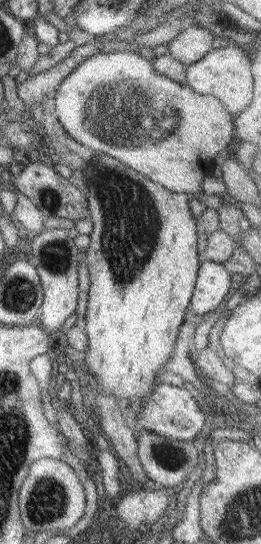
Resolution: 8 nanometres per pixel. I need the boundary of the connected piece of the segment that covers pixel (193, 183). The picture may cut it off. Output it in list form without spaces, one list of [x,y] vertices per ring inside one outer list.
[[[122,50],[118,52],[97,52],[90,57],[81,61],[56,88],[56,92],[52,96],[55,102],[55,112],[58,126],[63,128],[76,143],[80,143],[82,147],[88,147],[95,153],[106,154],[119,162],[144,175],[150,181],[162,185],[164,189],[177,194],[193,194],[201,193],[200,183],[204,175],[213,173],[212,158],[222,154],[222,151],[228,146],[232,146],[233,139],[233,115],[228,114],[228,111],[218,102],[212,95],[198,95],[194,93],[187,85],[180,85],[178,82],[171,80],[165,75],[160,75],[152,68],[152,64],[145,58],[142,58],[137,52]]]

